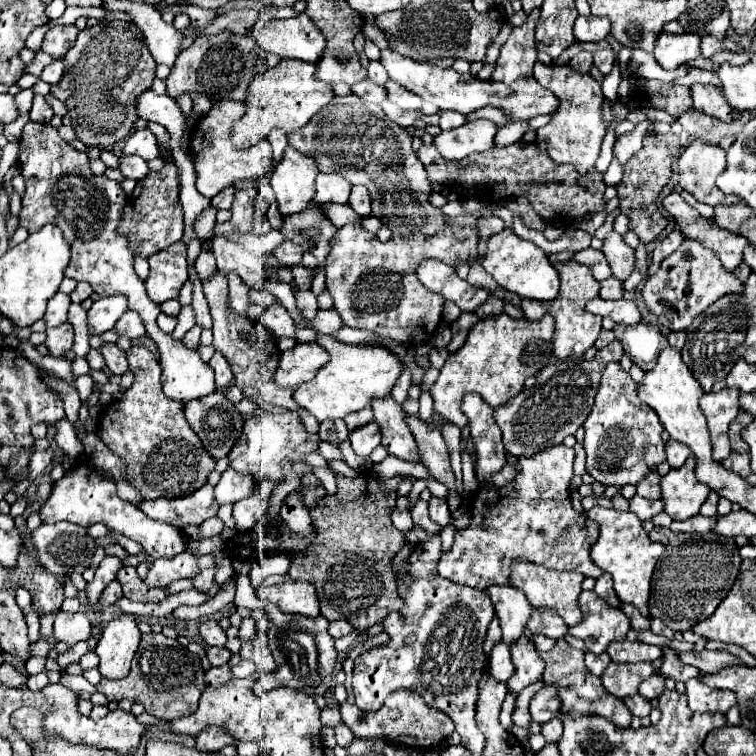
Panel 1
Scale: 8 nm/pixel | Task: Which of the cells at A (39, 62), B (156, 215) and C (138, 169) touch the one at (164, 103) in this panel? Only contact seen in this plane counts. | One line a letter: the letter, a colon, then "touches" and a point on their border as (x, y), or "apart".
A: apart
B: touches (174, 161)
C: apart

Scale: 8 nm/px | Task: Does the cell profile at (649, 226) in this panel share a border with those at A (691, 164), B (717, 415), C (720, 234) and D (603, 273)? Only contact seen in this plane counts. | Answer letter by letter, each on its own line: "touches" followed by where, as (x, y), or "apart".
A: touches (676, 160)
B: apart
C: touches (665, 213)
D: apart

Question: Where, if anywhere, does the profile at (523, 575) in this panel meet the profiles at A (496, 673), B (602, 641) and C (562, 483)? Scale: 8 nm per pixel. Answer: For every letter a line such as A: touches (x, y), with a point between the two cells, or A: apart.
A: apart
B: touches (580, 609)
C: touches (541, 567)

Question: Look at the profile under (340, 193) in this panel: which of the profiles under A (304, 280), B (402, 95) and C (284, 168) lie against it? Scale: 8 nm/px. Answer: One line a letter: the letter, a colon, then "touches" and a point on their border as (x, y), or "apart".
A: apart
B: apart
C: touches (314, 187)

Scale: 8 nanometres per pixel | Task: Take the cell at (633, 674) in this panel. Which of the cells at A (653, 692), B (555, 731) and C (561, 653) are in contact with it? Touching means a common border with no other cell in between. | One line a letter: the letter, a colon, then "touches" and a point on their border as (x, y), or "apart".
A: touches (644, 680)
B: apart
C: touches (609, 692)

